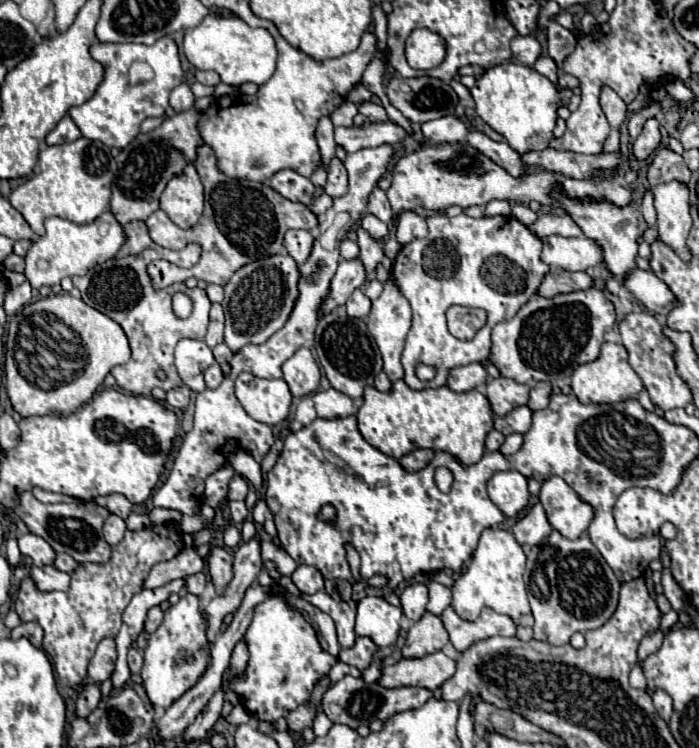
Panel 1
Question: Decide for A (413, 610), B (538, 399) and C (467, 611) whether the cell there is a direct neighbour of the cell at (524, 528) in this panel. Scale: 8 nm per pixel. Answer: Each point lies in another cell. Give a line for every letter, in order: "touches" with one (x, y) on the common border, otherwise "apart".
A: apart
B: apart
C: touches (516, 539)

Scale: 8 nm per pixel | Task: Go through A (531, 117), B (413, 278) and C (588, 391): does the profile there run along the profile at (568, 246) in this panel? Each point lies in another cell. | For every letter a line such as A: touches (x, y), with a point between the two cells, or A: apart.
A: apart
B: touches (541, 256)
C: apart

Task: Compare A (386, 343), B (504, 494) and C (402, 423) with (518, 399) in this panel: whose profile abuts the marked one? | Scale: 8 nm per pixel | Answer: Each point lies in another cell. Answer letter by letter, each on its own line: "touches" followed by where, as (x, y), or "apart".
A: apart
B: apart
C: touches (489, 402)

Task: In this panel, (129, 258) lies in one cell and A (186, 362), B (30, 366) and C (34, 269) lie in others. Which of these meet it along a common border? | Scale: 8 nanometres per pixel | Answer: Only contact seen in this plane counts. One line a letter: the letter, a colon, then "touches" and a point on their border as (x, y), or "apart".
A: touches (174, 355)
B: touches (113, 321)
C: touches (92, 267)

